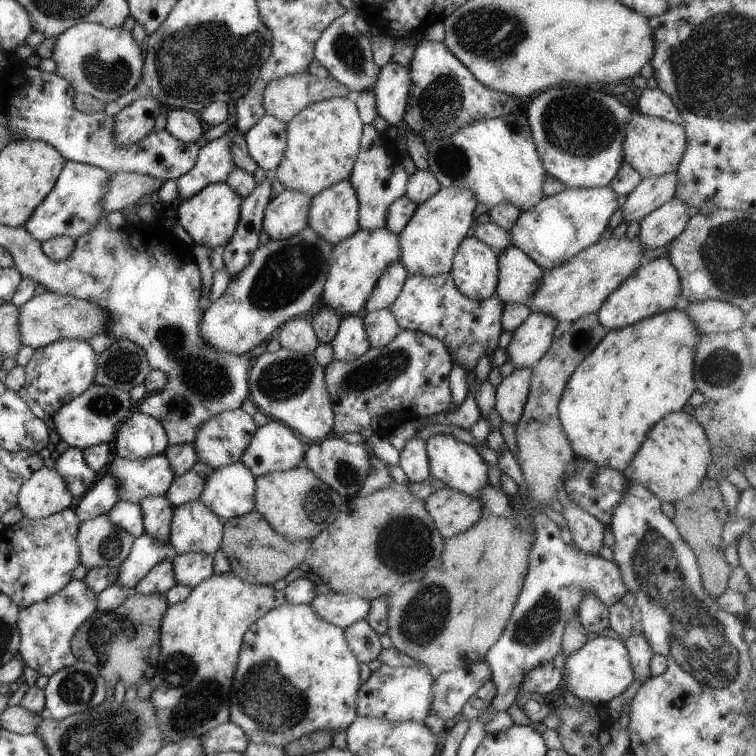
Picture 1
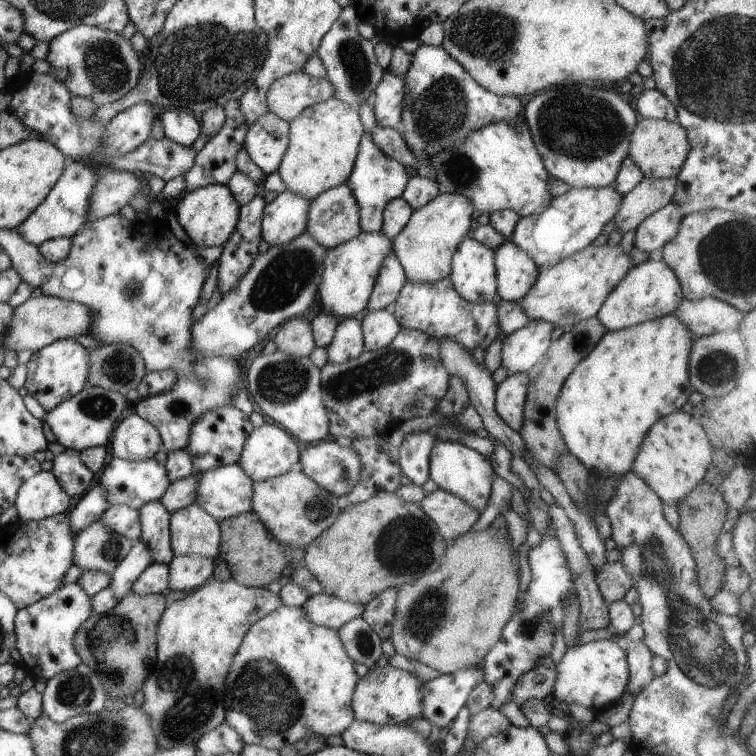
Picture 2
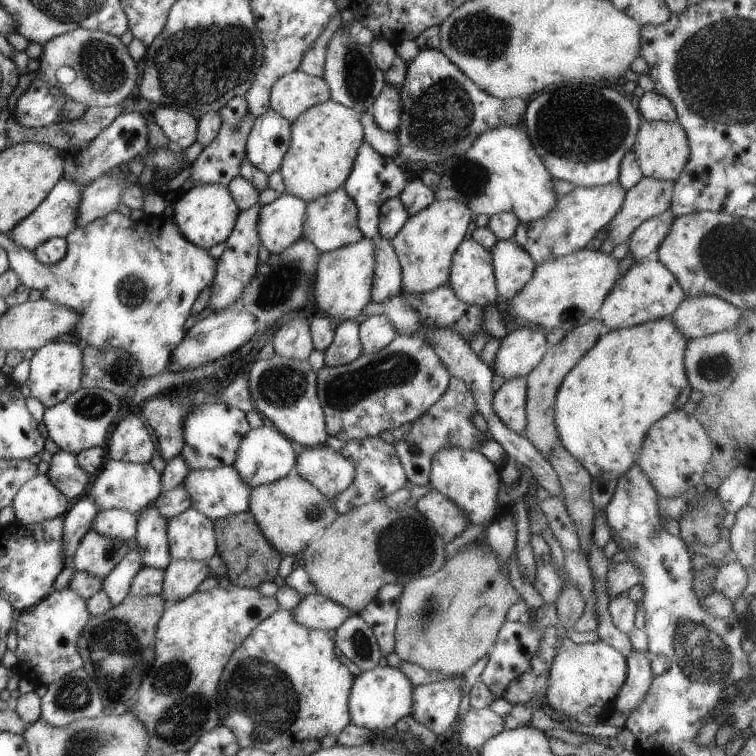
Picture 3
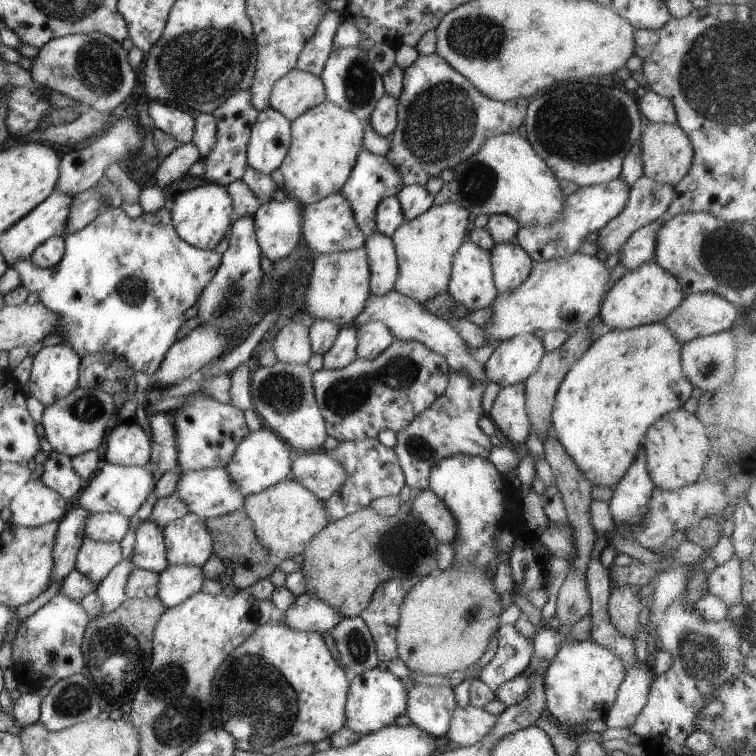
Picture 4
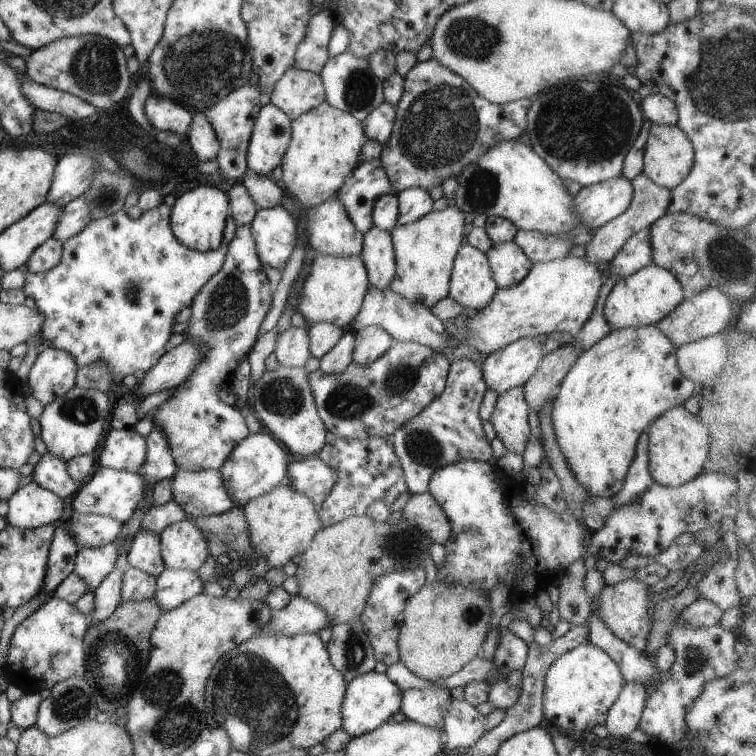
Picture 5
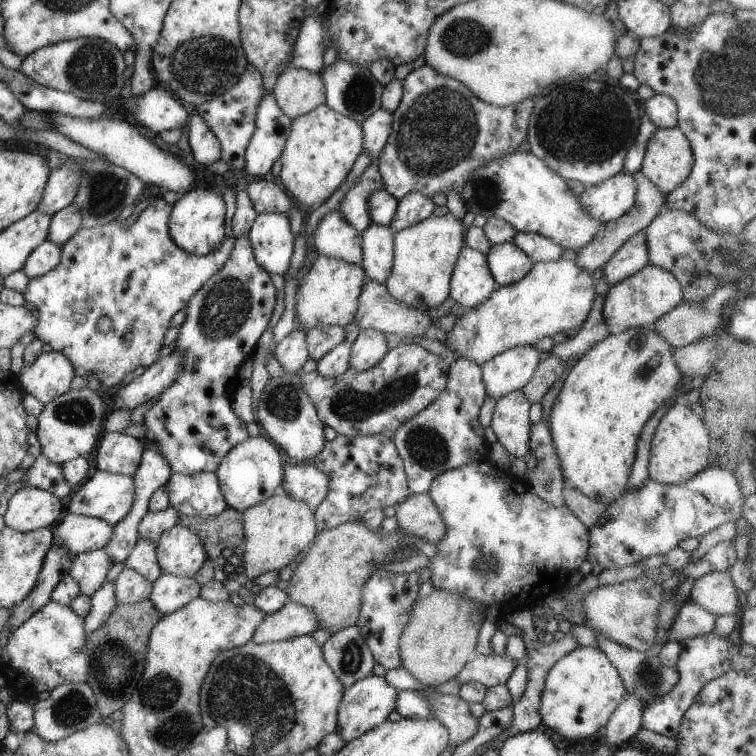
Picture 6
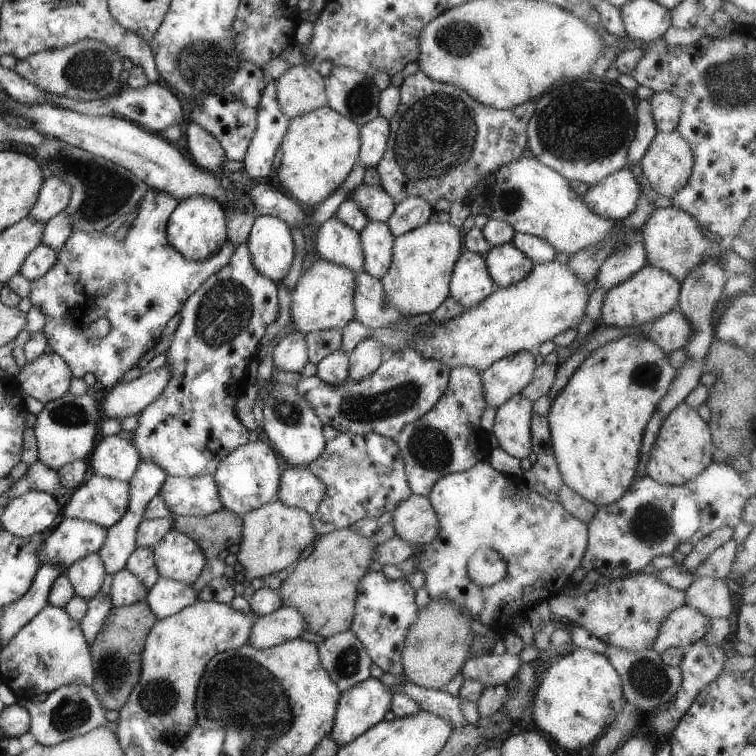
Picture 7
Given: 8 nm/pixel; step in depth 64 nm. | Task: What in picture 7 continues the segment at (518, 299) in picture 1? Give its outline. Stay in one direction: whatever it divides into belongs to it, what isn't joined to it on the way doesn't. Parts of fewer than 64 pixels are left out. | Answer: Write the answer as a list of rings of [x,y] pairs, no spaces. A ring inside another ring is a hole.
[[[512,243],[491,247],[485,259],[490,276],[501,287],[520,282],[536,266],[533,260]]]

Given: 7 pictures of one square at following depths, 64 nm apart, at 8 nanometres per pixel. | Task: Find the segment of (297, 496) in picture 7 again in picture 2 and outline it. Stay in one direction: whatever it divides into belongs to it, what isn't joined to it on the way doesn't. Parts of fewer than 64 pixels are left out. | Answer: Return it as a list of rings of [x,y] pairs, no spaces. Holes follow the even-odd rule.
[[[330,439],[311,444],[302,451],[297,468],[319,487],[342,497],[358,484],[361,460],[351,447],[338,446]]]

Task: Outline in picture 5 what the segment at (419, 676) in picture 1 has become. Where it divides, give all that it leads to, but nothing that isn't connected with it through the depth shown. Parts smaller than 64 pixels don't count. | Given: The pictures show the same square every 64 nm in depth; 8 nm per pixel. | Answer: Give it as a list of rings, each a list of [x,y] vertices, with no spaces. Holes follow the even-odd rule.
[[[370,671],[357,676],[347,684],[345,697],[341,706],[343,720],[342,730],[351,737],[357,737],[378,728],[400,710],[403,691],[390,681],[386,673]]]

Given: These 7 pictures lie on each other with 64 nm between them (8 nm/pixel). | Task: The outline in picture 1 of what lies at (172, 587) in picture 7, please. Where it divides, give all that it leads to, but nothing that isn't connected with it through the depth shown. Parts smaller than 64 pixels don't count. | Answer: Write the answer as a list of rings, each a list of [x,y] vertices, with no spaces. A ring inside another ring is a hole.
[[[182,553],[172,559],[177,584],[197,587],[214,573],[214,555]]]

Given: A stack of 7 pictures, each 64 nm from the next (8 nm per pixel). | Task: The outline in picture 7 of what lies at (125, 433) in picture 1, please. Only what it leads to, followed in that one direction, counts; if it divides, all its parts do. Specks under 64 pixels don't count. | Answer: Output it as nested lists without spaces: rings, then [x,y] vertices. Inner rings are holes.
[[[117,435],[99,437],[92,451],[93,474],[129,482],[141,461],[136,447]]]

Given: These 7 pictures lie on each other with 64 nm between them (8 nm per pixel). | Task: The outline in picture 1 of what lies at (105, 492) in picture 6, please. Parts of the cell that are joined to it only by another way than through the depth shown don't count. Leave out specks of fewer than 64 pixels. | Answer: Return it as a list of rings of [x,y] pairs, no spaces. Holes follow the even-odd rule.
[[[165,452],[134,460],[116,456],[106,472],[117,481],[119,500],[135,505],[149,496],[165,495],[176,476]]]

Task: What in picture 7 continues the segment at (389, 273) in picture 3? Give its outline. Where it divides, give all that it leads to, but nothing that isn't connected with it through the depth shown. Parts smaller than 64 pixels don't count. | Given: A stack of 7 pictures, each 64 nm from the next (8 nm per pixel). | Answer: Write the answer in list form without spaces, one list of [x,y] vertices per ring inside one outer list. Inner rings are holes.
[[[369,220],[359,233],[365,258],[365,271],[380,279],[391,265],[395,236],[391,233],[388,223],[382,221]]]

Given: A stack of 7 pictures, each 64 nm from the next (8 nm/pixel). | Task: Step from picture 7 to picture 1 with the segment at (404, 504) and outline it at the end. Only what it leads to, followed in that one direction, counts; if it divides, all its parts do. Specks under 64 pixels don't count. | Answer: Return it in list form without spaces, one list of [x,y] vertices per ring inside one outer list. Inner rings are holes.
[[[450,487],[432,491],[425,500],[425,505],[445,539],[474,526],[482,518],[484,509],[480,500],[472,499]]]

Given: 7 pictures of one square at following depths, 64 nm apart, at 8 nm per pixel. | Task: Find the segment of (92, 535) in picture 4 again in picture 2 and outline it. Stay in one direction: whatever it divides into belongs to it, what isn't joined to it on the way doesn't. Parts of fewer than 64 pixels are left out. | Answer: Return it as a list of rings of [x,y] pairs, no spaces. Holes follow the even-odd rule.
[[[110,505],[99,518],[112,534],[125,536],[133,541],[138,540],[141,533],[139,510],[126,505]]]

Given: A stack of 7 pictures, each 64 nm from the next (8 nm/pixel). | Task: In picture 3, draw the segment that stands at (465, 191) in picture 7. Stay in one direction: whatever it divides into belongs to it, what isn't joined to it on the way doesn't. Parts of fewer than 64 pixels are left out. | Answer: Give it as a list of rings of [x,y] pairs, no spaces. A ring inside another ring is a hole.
[[[422,48],[418,55],[409,62],[407,73],[405,74],[405,79],[403,85],[400,88],[401,94],[401,106],[402,106],[402,114],[400,117],[400,124],[398,125],[398,130],[396,131],[397,139],[399,142],[399,149],[397,155],[393,156],[394,162],[397,164],[398,168],[402,169],[407,176],[407,179],[412,181],[413,179],[421,179],[420,173],[422,170],[426,169],[428,164],[441,164],[446,159],[450,159],[453,156],[458,156],[464,154],[473,144],[474,141],[483,133],[498,127],[516,127],[522,125],[523,114],[527,109],[526,102],[523,98],[512,97],[511,99],[499,99],[493,97],[491,94],[480,90],[476,84],[474,84],[473,80],[470,80],[460,68],[458,68],[439,48],[430,49],[430,48]],[[411,163],[414,165],[421,165],[422,168],[420,170],[412,170]]]

